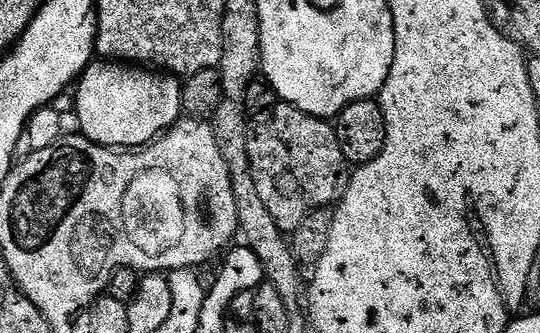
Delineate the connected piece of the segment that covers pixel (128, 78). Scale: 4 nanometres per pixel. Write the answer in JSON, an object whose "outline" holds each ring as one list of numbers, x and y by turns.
{"outline":[[94,61,75,87,75,119,80,134,100,147,141,149,182,118,182,80,124,61]]}

